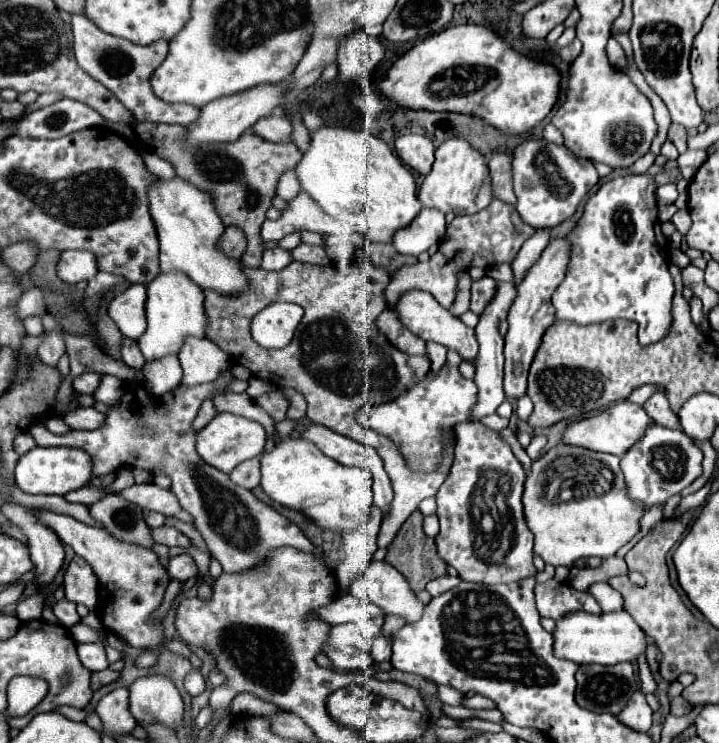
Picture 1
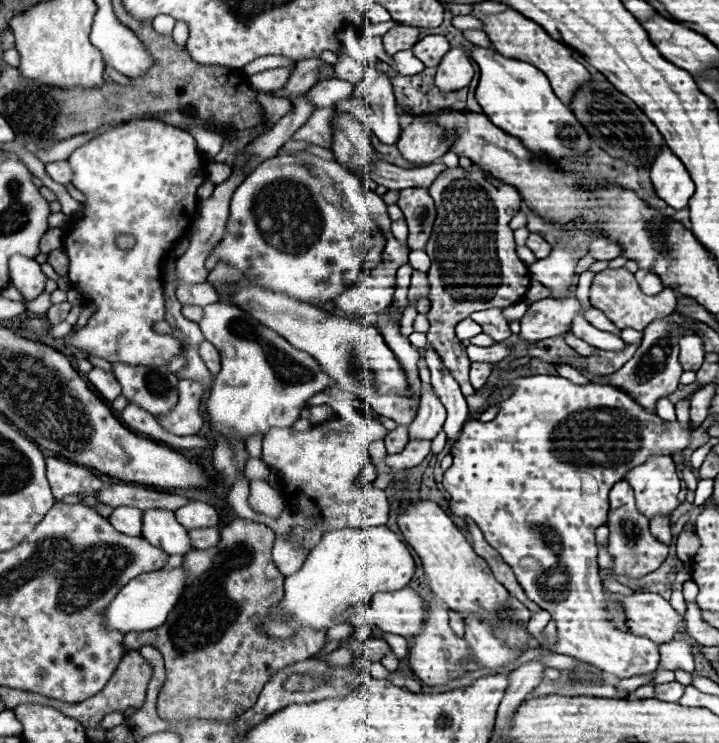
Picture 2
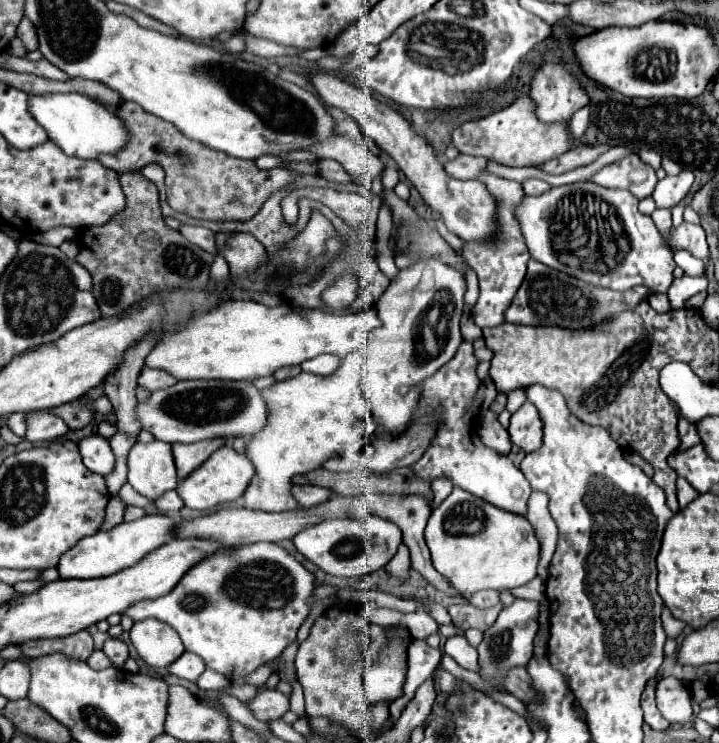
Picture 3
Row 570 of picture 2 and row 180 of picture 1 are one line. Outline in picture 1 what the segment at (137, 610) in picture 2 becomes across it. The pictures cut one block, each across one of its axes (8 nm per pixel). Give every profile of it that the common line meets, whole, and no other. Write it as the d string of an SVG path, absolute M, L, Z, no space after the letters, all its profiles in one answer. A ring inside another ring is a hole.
M178 176L172 180L158 178L158 182L152 182L146 192L150 216L160 242L160 272L164 274L168 268L174 268L184 272L200 288L212 288L222 294L242 294L248 286L242 264L238 260L224 258L224 254L216 250L216 242L224 232L224 224L216 214L212 196Z

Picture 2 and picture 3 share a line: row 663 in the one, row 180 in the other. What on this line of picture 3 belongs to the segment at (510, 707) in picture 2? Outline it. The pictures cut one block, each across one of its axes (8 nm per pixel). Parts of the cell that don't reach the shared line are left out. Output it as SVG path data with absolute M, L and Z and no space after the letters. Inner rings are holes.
M526 180L524 184L524 192L528 194L528 196L534 196L534 194L544 194L544 192L548 192L552 186L550 184L546 184L546 182L542 182L542 180Z

